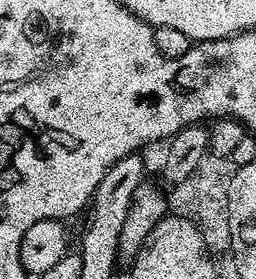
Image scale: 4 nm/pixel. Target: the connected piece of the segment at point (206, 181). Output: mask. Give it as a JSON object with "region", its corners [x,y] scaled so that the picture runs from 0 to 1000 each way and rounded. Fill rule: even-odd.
{"region":[[[824,556],[793,563],[773,599],[758,599],[758,613],[742,613],[742,627],[727,627],[727,642],[676,667],[652,695],[660,753],[711,785],[742,785],[742,799],[758,799],[773,828],[789,828],[789,857],[805,857],[816,892],[844,914],[887,910],[906,885],[891,703],[922,609],[926,595],[895,566]]]}

